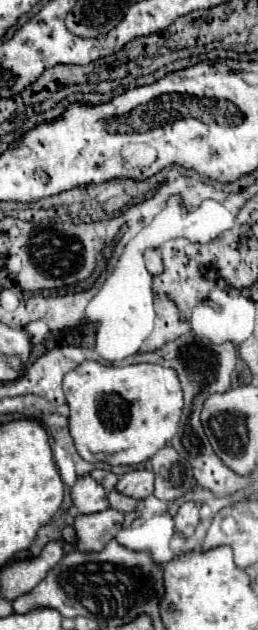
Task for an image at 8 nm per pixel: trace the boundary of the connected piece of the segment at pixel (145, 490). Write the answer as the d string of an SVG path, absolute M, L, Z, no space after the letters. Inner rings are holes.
M133 469L119 479L115 489L133 499L145 499L153 495L153 483L155 483L155 473L151 473L151 469Z

